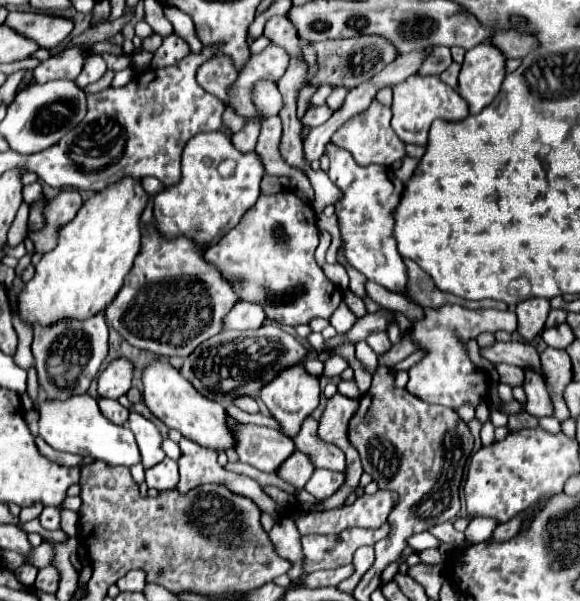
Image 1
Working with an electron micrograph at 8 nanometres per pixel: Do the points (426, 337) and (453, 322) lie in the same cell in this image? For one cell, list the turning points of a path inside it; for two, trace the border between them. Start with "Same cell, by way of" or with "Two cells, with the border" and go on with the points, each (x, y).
Same cell, by way of (439, 333)

